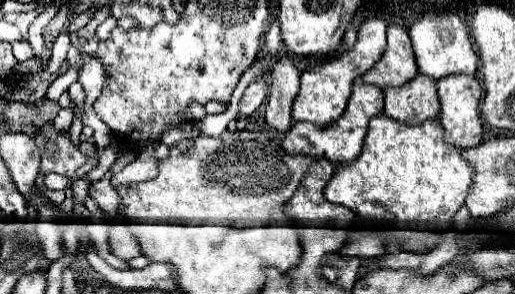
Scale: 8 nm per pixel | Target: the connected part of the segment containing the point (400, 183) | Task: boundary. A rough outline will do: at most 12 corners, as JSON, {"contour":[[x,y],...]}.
{"contour":[[379,114],[325,198],[427,252],[473,168],[437,120]]}

